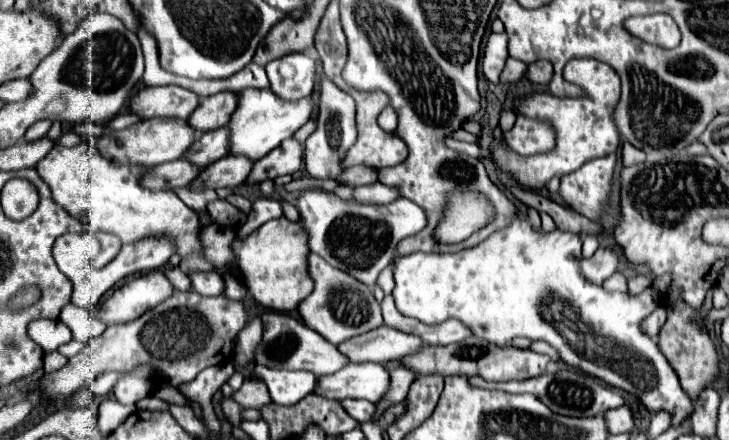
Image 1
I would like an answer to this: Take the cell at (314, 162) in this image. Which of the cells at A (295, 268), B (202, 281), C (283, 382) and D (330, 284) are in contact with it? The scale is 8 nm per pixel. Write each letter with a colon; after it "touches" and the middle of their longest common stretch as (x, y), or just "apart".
A: apart
B: apart
C: apart
D: apart

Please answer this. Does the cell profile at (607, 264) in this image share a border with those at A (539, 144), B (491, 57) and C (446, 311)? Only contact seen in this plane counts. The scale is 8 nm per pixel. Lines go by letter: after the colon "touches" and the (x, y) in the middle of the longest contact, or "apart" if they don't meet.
A: apart
B: apart
C: touches (583, 274)

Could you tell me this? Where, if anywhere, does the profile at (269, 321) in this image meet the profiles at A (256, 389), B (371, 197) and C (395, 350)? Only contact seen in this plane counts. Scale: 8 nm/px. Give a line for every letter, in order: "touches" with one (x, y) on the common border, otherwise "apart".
A: apart
B: apart
C: touches (343, 354)

